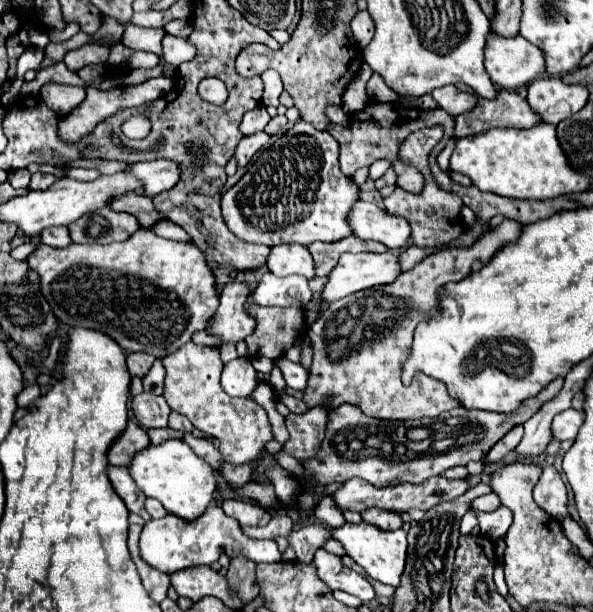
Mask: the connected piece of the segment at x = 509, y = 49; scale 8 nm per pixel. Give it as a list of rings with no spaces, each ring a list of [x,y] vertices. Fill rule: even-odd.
[[[488,34],[484,48],[484,66],[492,82],[506,90],[526,86],[546,70],[540,48],[532,46],[520,34],[512,38]]]

